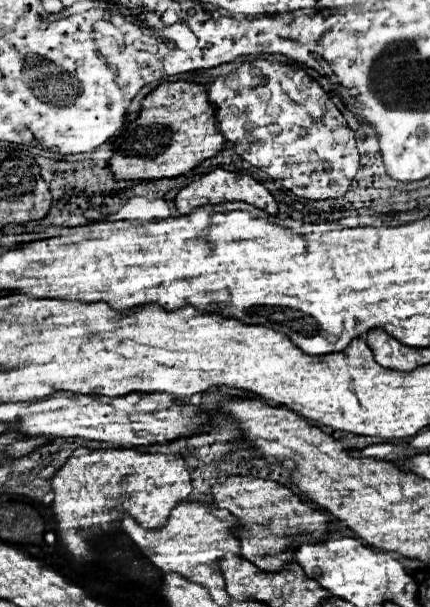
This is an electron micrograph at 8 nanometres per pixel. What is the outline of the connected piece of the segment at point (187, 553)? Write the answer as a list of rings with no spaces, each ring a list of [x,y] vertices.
[[[192,501],[178,503],[172,509],[166,525],[154,531],[144,529],[140,523],[136,523],[128,515],[124,515],[120,525],[122,525],[122,531],[128,533],[132,541],[140,547],[140,551],[162,571],[178,573],[184,567],[192,567],[200,563],[216,567],[216,561],[226,551],[240,551],[240,543],[234,535],[234,527],[238,525],[238,521],[226,509],[210,507],[204,503],[192,503]]]

